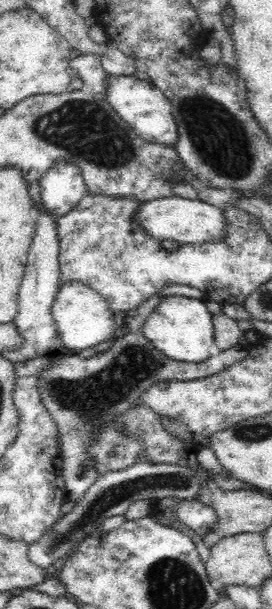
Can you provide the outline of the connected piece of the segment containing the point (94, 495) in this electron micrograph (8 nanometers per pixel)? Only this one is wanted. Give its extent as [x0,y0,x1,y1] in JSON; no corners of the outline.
[29,461,214,570]

